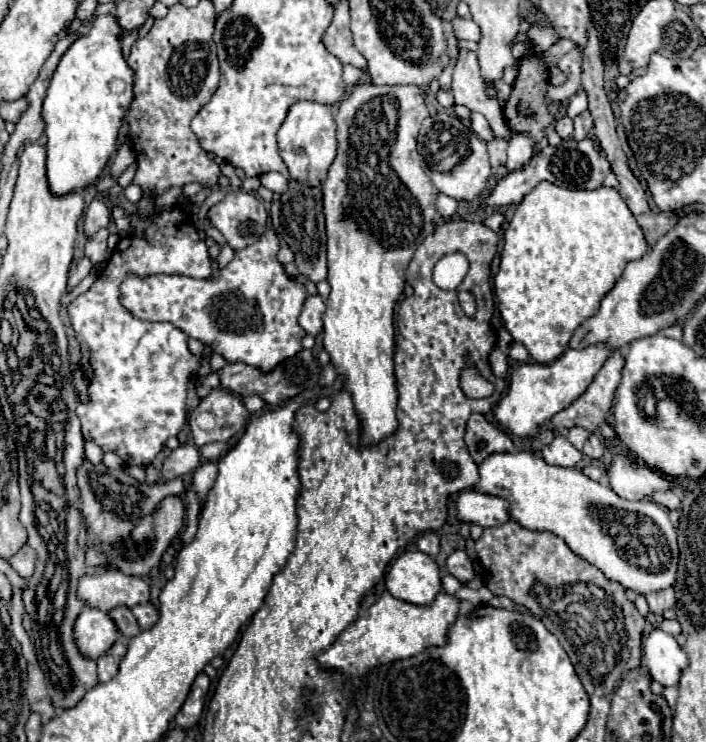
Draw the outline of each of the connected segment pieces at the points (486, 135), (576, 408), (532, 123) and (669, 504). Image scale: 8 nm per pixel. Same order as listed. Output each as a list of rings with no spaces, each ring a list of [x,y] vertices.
[[[473,112],[473,116],[471,116],[471,128],[473,128],[473,132],[481,138],[481,140],[485,140],[485,142],[493,142],[495,140],[495,136],[493,136],[493,130],[491,130],[491,126],[489,126],[489,122],[485,120],[485,116],[483,114],[477,114],[477,112]]]
[[[613,350],[595,380],[591,382],[591,386],[569,408],[555,414],[549,422],[557,430],[569,430],[573,426],[581,426],[591,432],[597,430],[603,422],[607,422],[615,392],[623,378],[623,366],[625,356],[619,350]]]
[[[533,54],[525,56],[525,58],[521,60],[519,76],[517,76],[517,80],[515,80],[515,84],[513,84],[511,98],[509,98],[507,104],[505,104],[507,126],[509,126],[511,130],[519,132],[519,134],[529,134],[529,136],[535,140],[535,144],[543,138],[543,130],[545,130],[545,126],[549,126],[549,124],[553,122],[555,112],[561,110],[561,106],[555,104],[553,112],[547,112],[547,106],[545,106],[545,102],[543,102],[543,94],[545,94],[545,90],[547,90],[547,86],[549,86],[547,78],[549,78],[549,72],[537,64],[537,56],[533,56]]]
[[[661,492],[661,494],[653,494],[653,498],[651,498],[653,502],[657,502],[657,504],[661,504],[661,506],[665,506],[667,510],[677,510],[679,508],[679,504],[681,504],[681,500],[677,498],[677,494],[675,492]]]

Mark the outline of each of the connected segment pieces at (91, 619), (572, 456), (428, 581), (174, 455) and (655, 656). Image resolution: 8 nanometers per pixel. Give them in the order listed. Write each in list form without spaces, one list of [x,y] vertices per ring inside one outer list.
[[[83,608],[79,618],[75,620],[73,640],[79,654],[87,660],[97,660],[113,646],[119,636],[121,634],[117,634],[113,620],[101,610]]]
[[[557,436],[551,444],[547,444],[541,450],[541,456],[545,458],[547,464],[565,466],[565,468],[577,466],[581,462],[581,458],[583,458],[583,454],[565,436]]]
[[[415,550],[401,554],[385,576],[387,590],[405,602],[429,606],[441,592],[441,574],[437,562]]]
[[[183,444],[179,448],[175,448],[163,462],[161,468],[161,480],[169,482],[177,476],[185,476],[189,472],[193,472],[197,466],[201,464],[201,454],[197,450],[197,446],[193,444]]]
[[[655,628],[643,642],[643,664],[653,680],[663,686],[675,686],[687,666],[687,656],[671,634]]]

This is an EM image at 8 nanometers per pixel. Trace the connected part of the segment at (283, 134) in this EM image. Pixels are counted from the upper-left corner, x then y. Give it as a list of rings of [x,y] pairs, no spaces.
[[[295,102],[289,108],[289,114],[277,132],[277,144],[279,144],[279,154],[287,164],[289,176],[295,182],[307,186],[321,186],[337,154],[335,122],[331,108],[317,102]]]

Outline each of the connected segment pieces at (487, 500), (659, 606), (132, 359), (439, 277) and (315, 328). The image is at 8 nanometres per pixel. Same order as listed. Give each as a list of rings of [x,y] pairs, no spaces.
[[[463,490],[457,496],[457,520],[465,524],[479,524],[481,528],[501,526],[501,522],[509,522],[507,502],[497,496]]]
[[[665,588],[665,590],[651,592],[651,594],[647,594],[647,602],[649,602],[651,612],[659,616],[667,608],[673,608],[675,606],[675,592],[673,592],[673,588]]]
[[[147,196],[141,198],[137,210],[147,220],[147,230],[143,238],[123,238],[113,256],[109,258],[103,274],[97,282],[69,304],[69,318],[75,330],[75,336],[81,346],[81,370],[89,380],[89,404],[77,406],[77,416],[81,420],[83,436],[97,442],[103,452],[117,452],[127,464],[145,466],[153,462],[153,458],[163,448],[169,436],[177,436],[181,426],[185,424],[185,398],[187,398],[187,382],[189,376],[197,372],[199,358],[193,356],[187,348],[189,336],[175,328],[171,322],[145,322],[135,318],[121,304],[119,284],[127,278],[129,272],[175,272],[181,276],[193,278],[209,278],[211,276],[211,260],[207,254],[207,244],[203,244],[197,236],[193,224],[181,214],[171,210],[155,210],[151,208],[151,200]]]
[[[449,254],[449,256],[443,256],[437,264],[435,264],[435,270],[433,270],[433,280],[439,288],[443,290],[455,290],[465,274],[467,274],[467,258],[463,254]]]
[[[317,294],[317,296],[309,296],[305,300],[303,312],[299,316],[299,324],[303,326],[303,330],[311,336],[317,336],[323,330],[323,314],[327,310],[325,300]]]

